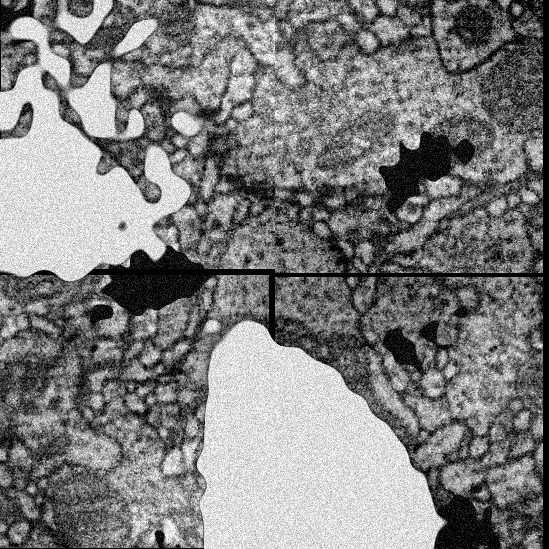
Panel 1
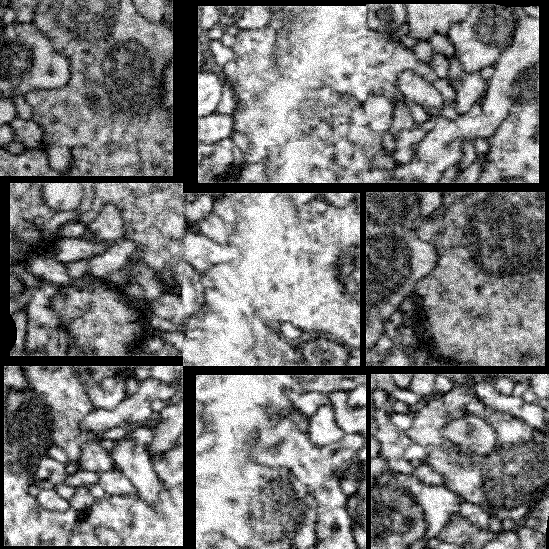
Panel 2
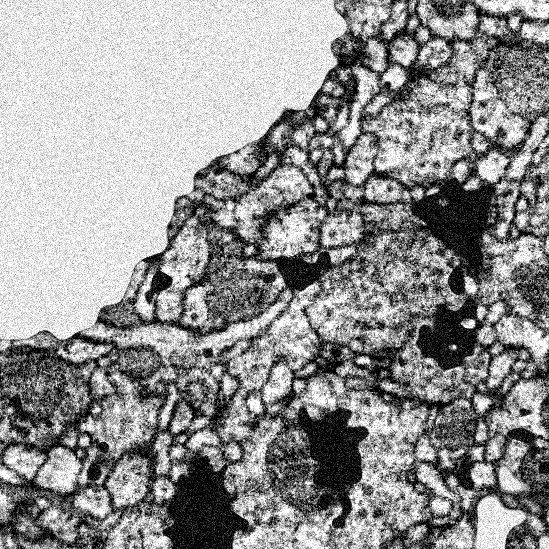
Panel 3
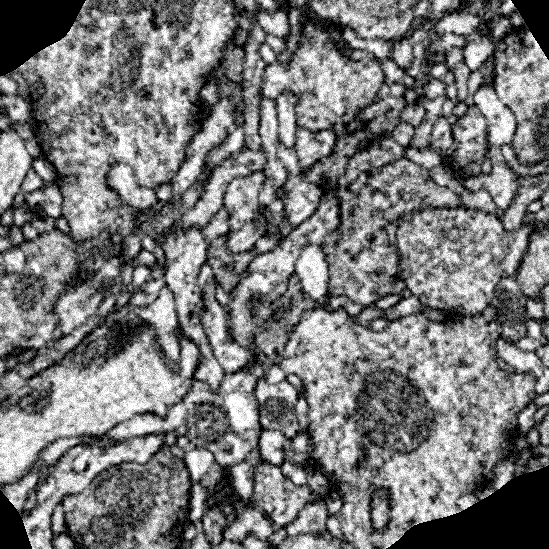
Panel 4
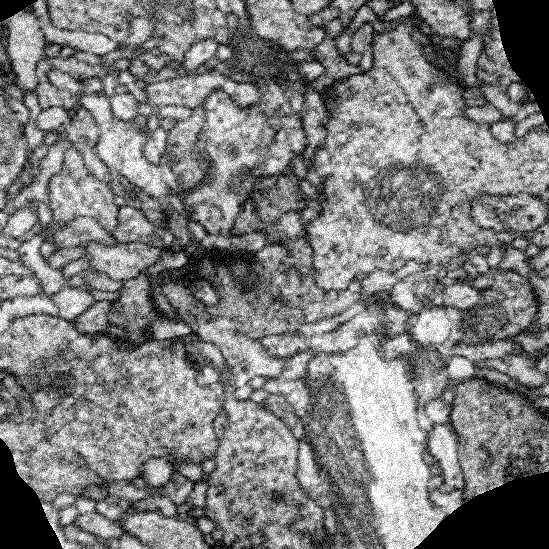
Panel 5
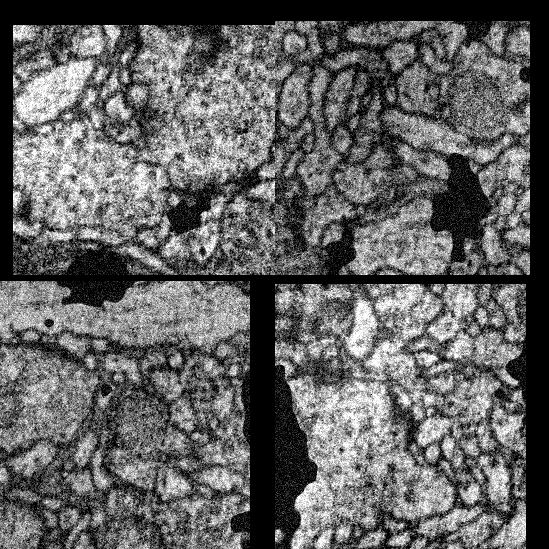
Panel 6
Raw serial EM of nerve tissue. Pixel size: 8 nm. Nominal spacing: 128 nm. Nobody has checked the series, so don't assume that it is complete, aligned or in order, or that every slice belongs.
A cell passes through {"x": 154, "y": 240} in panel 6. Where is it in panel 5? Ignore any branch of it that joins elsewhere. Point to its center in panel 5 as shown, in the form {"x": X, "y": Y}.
{"x": 297, "y": 393}

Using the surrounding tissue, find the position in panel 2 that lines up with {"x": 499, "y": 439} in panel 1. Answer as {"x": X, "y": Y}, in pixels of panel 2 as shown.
{"x": 434, "y": 54}

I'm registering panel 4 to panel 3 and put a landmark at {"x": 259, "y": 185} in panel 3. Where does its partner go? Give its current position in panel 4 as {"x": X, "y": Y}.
{"x": 214, "y": 207}

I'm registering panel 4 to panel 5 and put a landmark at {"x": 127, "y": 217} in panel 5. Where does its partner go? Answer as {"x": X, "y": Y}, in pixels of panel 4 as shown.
{"x": 316, "y": 138}

